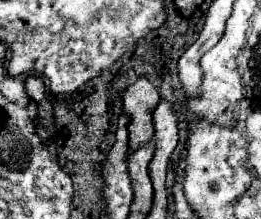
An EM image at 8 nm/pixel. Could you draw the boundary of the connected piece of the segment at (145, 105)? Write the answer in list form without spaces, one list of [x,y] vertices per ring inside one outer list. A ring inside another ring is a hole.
[[[140,77],[124,91],[124,111],[130,115],[130,151],[134,151],[138,143],[146,143],[146,139],[154,137],[152,113],[158,101],[158,89],[150,83],[148,77]]]

